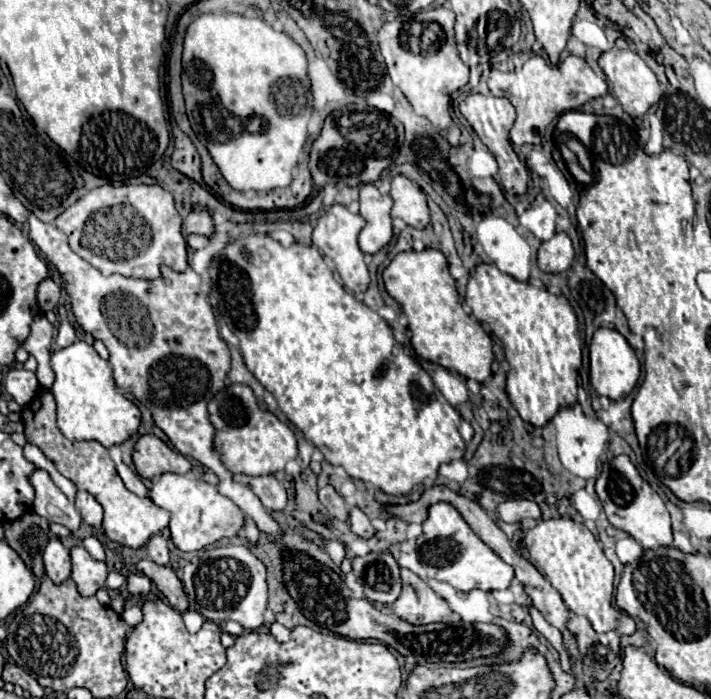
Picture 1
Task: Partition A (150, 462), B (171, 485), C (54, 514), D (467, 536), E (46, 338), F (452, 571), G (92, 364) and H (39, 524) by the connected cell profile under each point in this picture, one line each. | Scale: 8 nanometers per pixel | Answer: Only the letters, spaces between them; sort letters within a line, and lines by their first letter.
A
B
C
D F
E
G
H

